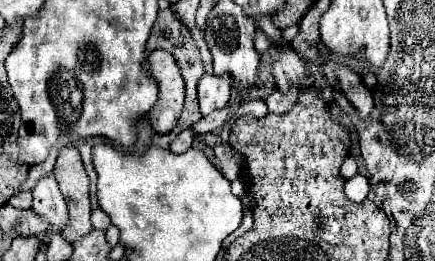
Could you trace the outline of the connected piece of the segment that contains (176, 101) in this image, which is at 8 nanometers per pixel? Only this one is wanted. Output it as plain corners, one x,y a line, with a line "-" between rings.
155,49
149,55
149,73
157,79
159,85
159,101
147,113
149,123
157,133
169,133
183,111
185,99
185,81
181,77
179,65
171,53
163,49

